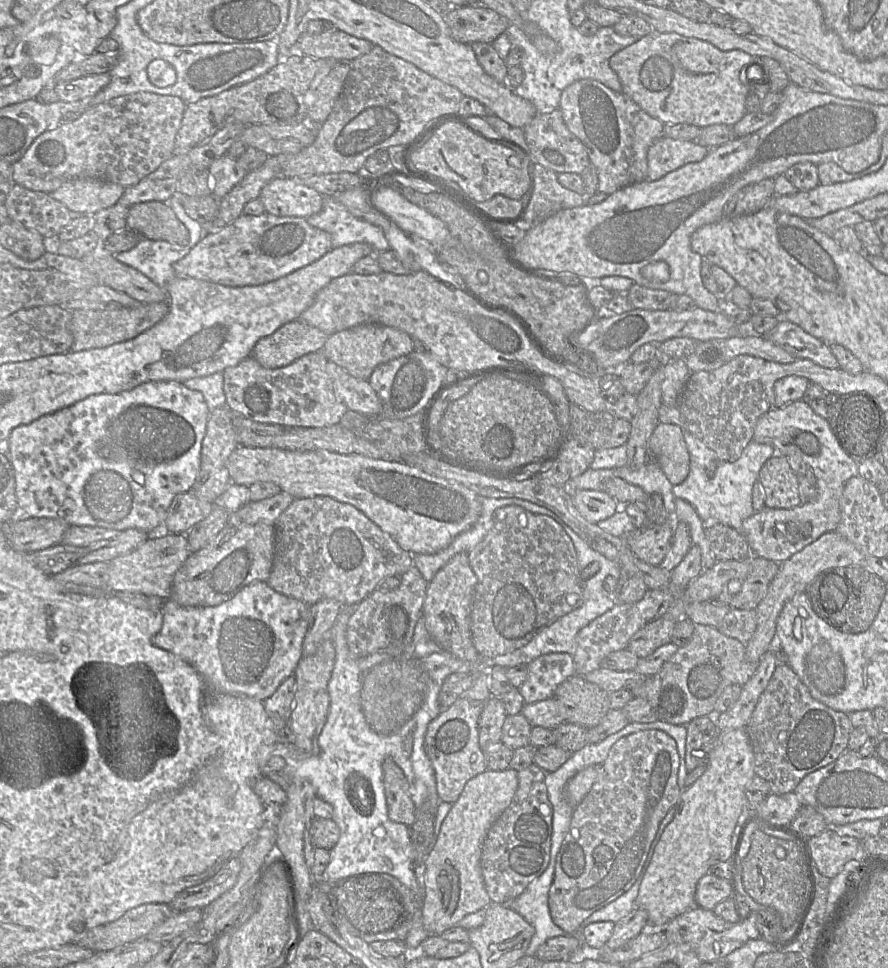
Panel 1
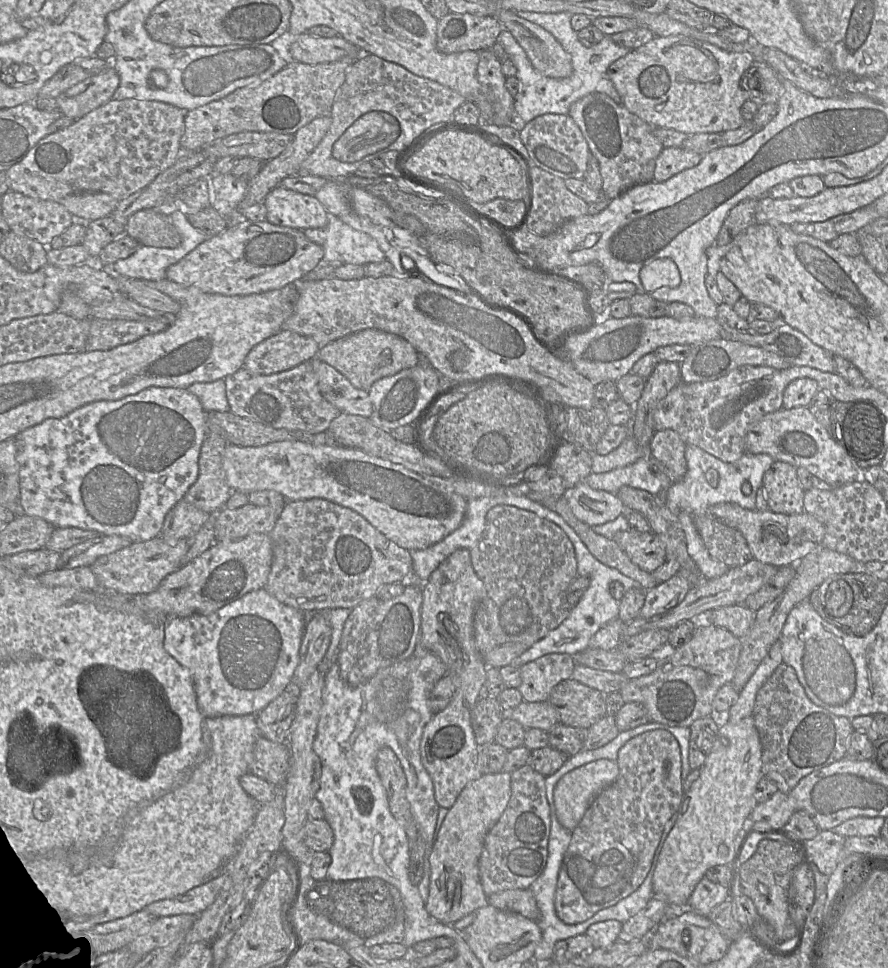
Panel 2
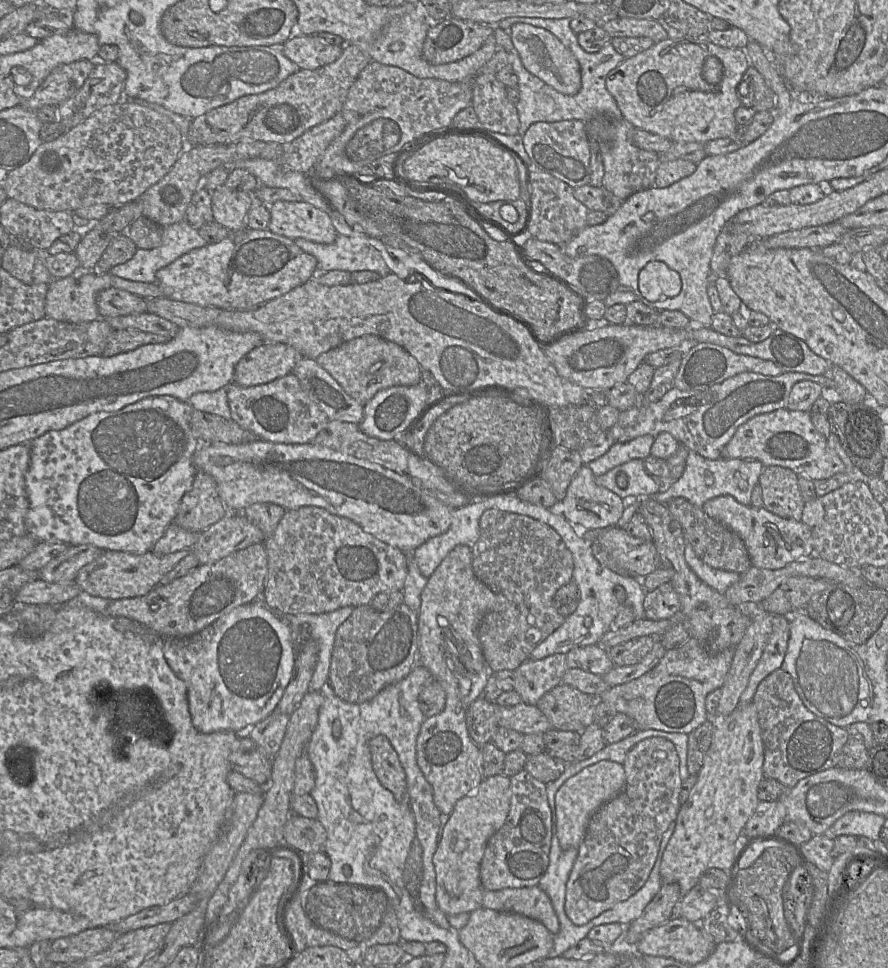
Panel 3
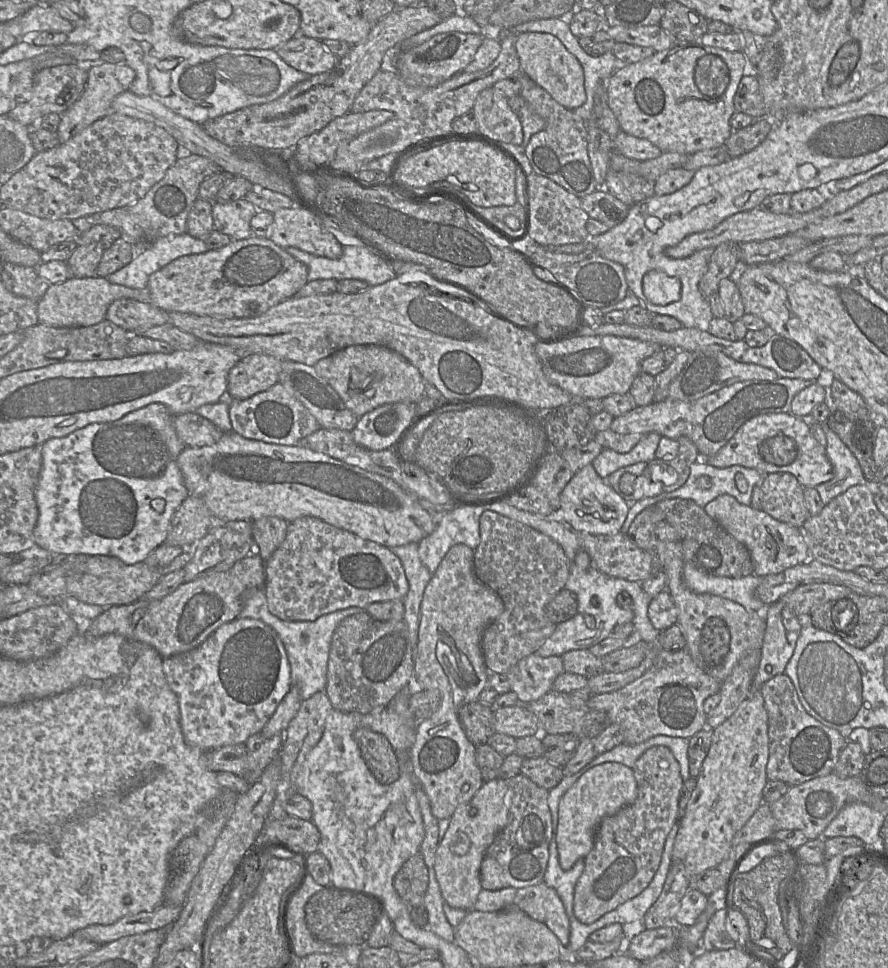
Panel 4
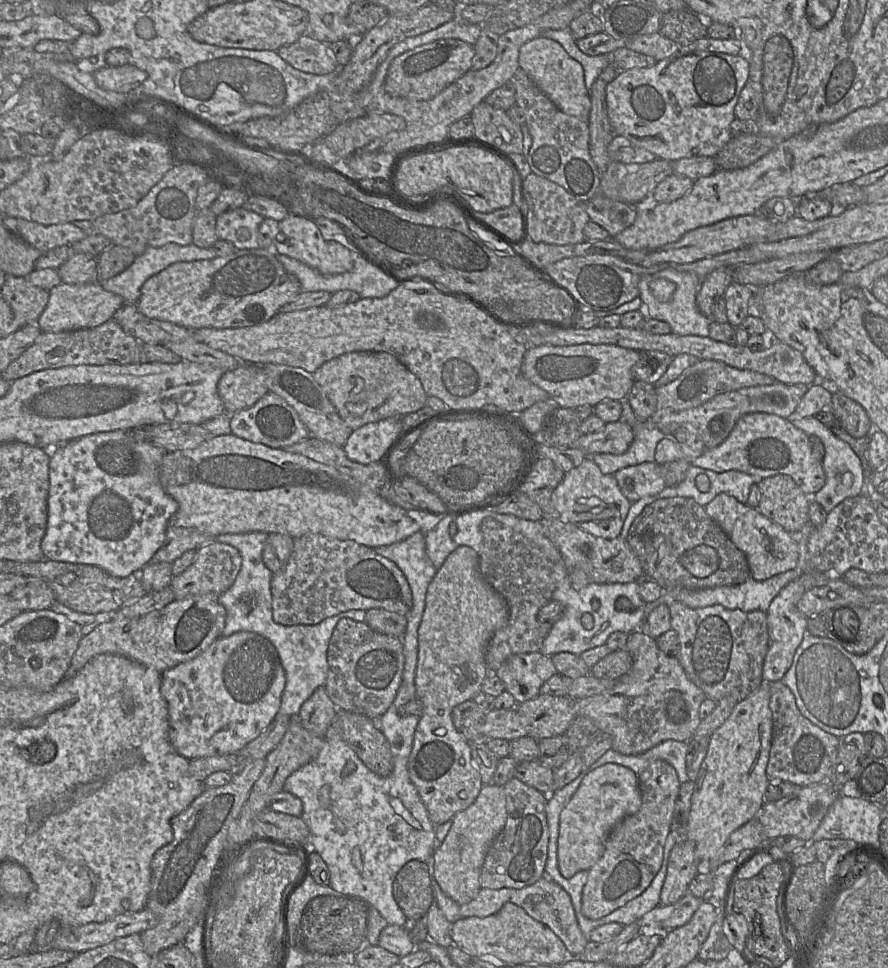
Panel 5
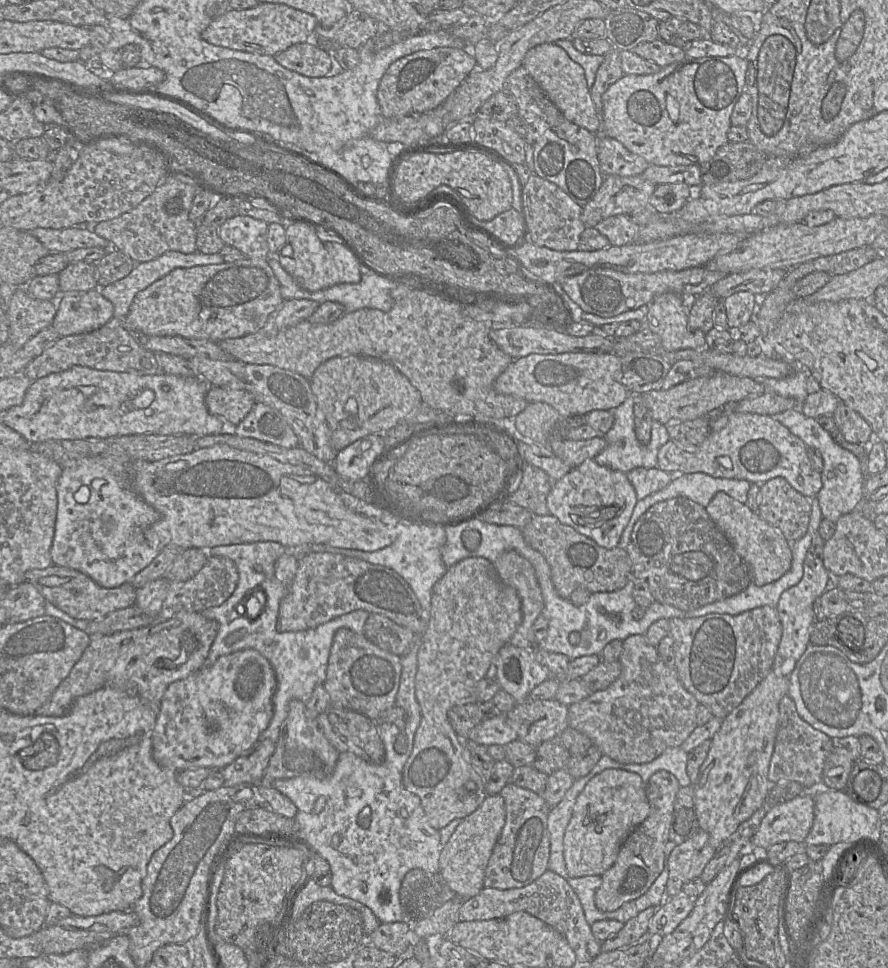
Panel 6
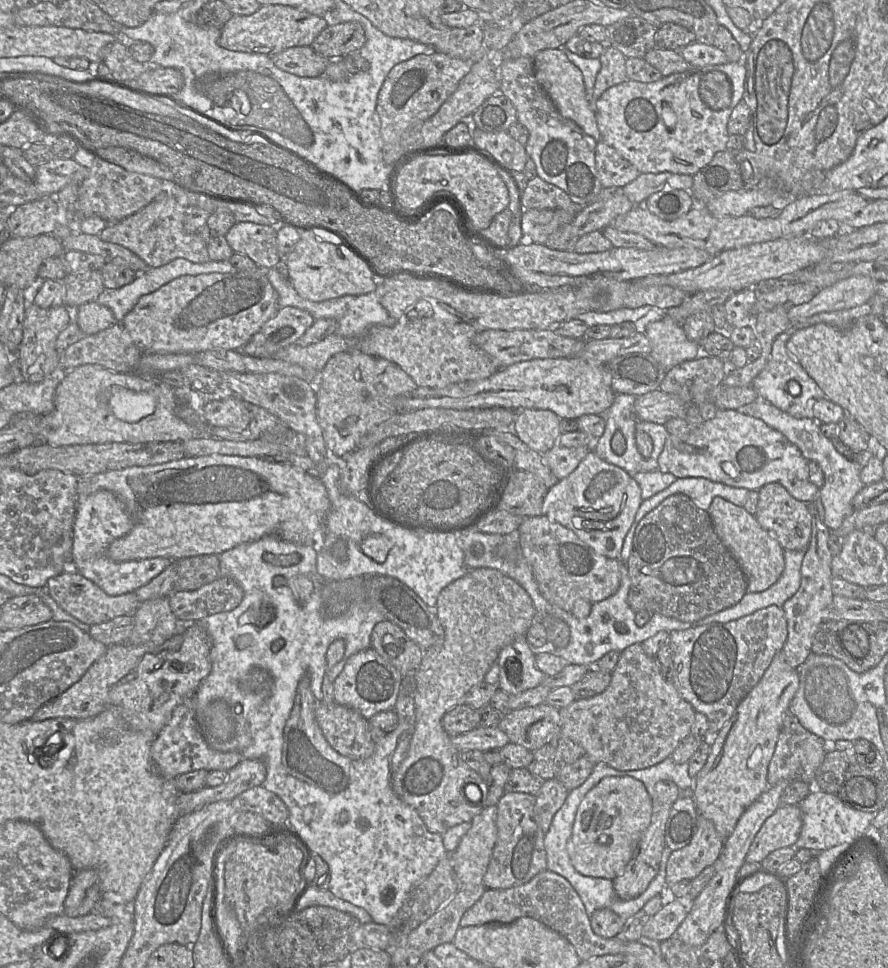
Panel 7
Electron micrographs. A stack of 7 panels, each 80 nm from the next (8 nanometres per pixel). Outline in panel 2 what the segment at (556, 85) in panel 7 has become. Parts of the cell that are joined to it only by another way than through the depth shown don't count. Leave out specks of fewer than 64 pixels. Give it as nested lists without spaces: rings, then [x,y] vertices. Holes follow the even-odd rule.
[[[500,10],[497,15],[525,51],[532,66],[547,77],[563,79],[573,73],[572,58],[557,39],[543,27],[517,15]]]

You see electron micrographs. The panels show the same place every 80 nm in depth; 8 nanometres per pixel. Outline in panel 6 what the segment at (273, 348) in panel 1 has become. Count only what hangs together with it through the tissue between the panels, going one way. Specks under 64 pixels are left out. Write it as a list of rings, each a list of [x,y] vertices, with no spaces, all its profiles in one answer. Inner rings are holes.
[[[210,386],[205,403],[211,414],[220,415],[236,426],[247,416],[256,401],[246,390]]]

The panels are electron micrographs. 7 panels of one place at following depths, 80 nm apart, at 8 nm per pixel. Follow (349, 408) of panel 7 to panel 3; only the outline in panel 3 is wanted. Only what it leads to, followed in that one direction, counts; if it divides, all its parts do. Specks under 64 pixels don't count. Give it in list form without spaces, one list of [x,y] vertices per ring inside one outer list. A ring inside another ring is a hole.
[[[373,335],[352,339],[322,353],[316,362],[353,399],[365,405],[376,393],[395,386],[415,386],[422,372],[417,360],[399,345]]]

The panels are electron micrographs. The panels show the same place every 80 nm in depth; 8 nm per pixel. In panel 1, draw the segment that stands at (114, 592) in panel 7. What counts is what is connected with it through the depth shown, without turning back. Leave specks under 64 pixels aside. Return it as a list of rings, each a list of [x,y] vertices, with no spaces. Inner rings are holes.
[[[174,380],[149,381],[117,394],[88,396],[71,406],[42,416],[29,424],[14,428],[5,443],[5,451],[14,471],[19,516],[59,518],[66,521],[69,526],[97,526],[118,531],[136,528],[149,535],[159,533],[173,498],[180,493],[189,491],[197,480],[200,470],[202,441],[206,433],[209,413],[210,410],[203,395],[187,388],[183,382]]]

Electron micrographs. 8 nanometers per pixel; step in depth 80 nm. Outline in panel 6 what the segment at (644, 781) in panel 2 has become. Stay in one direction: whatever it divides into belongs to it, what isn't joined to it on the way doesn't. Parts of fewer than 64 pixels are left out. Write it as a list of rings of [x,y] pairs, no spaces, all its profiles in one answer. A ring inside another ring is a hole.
[[[660,770],[650,777],[645,787],[650,806],[649,815],[628,835],[614,864],[601,875],[602,883],[595,893],[595,904],[601,911],[615,911],[624,903],[642,896],[663,869],[674,803],[681,786],[674,775]]]

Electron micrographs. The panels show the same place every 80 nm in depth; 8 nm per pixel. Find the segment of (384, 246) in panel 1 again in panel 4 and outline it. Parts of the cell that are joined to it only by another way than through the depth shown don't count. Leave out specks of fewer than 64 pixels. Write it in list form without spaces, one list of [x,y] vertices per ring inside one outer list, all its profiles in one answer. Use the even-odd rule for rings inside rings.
[[[362,244],[343,246],[343,254],[338,259],[315,256],[296,247],[285,250],[307,266],[307,281],[357,279],[368,286],[377,286],[396,277],[389,263]]]

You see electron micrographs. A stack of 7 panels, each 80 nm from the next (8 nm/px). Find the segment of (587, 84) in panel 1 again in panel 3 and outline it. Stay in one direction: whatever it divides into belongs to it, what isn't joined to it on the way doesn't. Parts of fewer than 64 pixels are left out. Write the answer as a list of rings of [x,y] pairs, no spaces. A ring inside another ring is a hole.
[[[595,115],[585,122],[588,139],[596,142],[604,165],[603,187],[624,201],[636,192],[655,187],[660,155],[637,147],[633,141],[633,131],[636,129],[626,119],[614,119]]]

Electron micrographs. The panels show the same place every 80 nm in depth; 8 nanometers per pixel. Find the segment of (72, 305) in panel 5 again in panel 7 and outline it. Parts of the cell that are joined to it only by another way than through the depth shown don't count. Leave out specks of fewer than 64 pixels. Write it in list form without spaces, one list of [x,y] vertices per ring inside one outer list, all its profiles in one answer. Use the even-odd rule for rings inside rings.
[[[88,302],[71,310],[73,319],[85,335],[96,334],[116,322],[112,311],[98,303]]]

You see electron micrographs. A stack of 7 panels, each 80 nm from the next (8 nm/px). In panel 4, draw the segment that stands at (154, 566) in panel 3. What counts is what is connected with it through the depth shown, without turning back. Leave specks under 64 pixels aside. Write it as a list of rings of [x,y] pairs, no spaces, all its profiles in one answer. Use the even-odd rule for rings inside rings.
[[[192,548],[185,549],[183,553],[178,555],[168,566],[166,566],[164,568],[150,566],[146,562],[139,562],[136,564],[129,565],[129,564],[125,564],[124,562],[122,562],[120,559],[118,559],[116,557],[106,556],[106,555],[93,555],[93,556],[74,555],[74,556],[63,557],[63,558],[68,558],[68,563],[69,563],[69,571],[67,572],[67,575],[66,575],[66,595],[73,596],[81,602],[99,605],[99,606],[103,606],[105,608],[110,607],[110,606],[115,606],[115,605],[129,604],[129,603],[135,602],[138,599],[142,598],[148,591],[150,591],[155,586],[155,584],[158,583],[158,581],[165,574],[168,574],[169,572],[184,568],[191,561],[192,557],[193,557]]]

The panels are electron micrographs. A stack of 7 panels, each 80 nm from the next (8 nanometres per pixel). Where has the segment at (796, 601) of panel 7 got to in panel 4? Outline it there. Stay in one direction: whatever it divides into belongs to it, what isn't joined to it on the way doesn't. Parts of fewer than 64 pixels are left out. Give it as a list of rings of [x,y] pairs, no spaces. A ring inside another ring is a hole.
[[[781,600],[767,606],[764,619],[766,630],[761,659],[750,687],[750,695],[759,693],[765,682],[785,672],[802,628],[802,619],[791,613]]]

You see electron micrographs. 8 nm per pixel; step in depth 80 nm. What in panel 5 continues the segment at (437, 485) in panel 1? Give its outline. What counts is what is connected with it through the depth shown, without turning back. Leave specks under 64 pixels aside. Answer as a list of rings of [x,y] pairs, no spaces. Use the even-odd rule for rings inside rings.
[[[233,433],[209,438],[196,449],[166,453],[160,464],[159,480],[164,491],[174,498],[179,505],[169,525],[174,524],[180,527],[195,528],[214,538],[223,534],[249,532],[280,533],[290,536],[293,539],[305,534],[319,534],[333,539],[354,541],[360,545],[376,549],[401,542],[421,530],[419,524],[409,516],[407,510],[392,504],[353,478],[341,474],[334,467],[317,462],[301,454],[288,452],[284,448],[272,448],[261,443],[247,441],[235,436]]]

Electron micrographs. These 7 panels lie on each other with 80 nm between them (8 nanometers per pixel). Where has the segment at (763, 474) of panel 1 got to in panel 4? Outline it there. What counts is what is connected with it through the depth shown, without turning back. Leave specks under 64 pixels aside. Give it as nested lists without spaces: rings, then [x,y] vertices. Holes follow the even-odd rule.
[[[788,472],[763,475],[762,511],[772,518],[802,529],[810,516],[804,501],[804,488]]]

